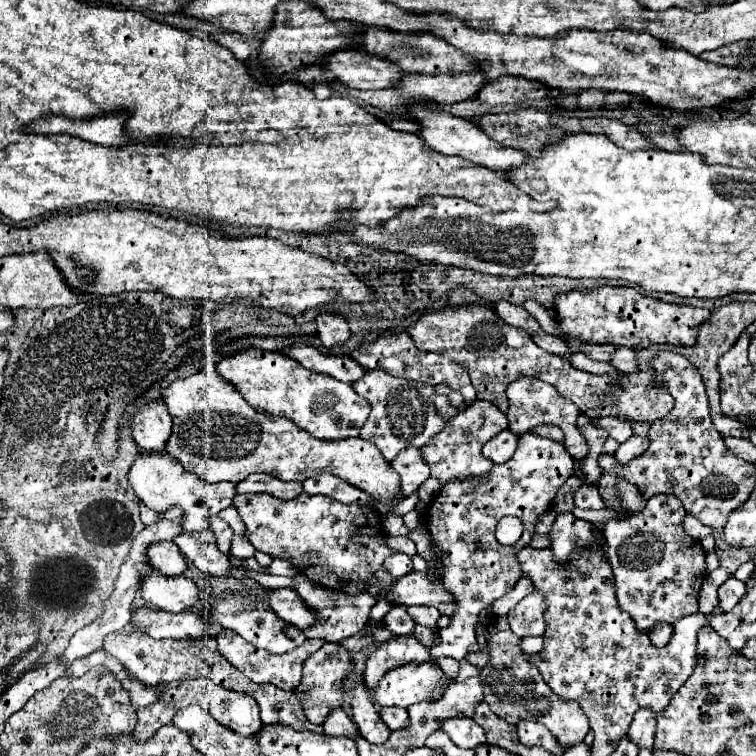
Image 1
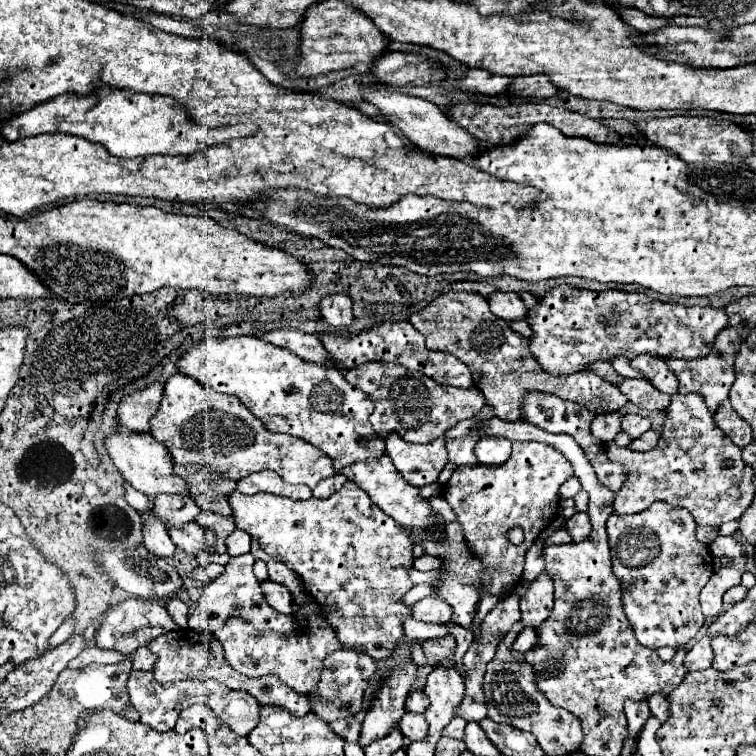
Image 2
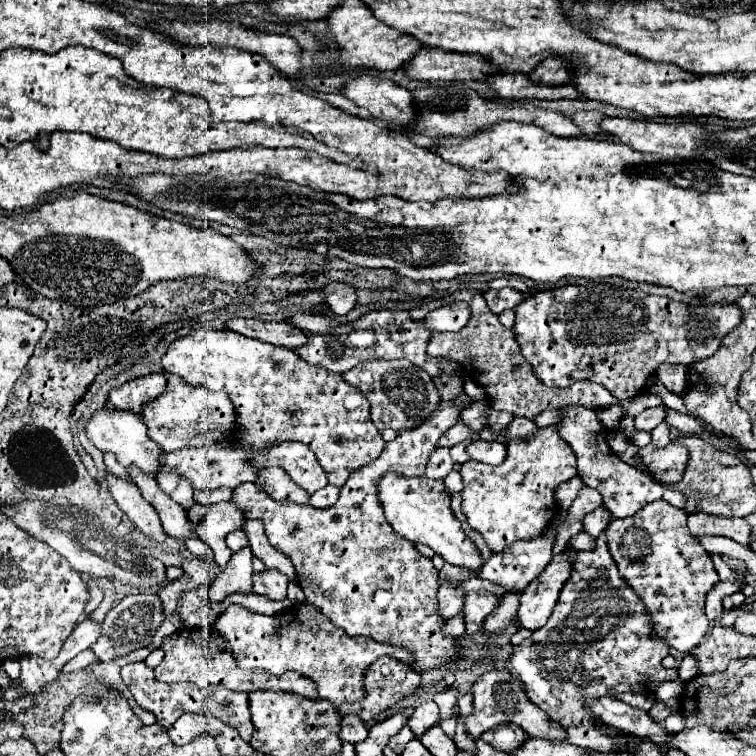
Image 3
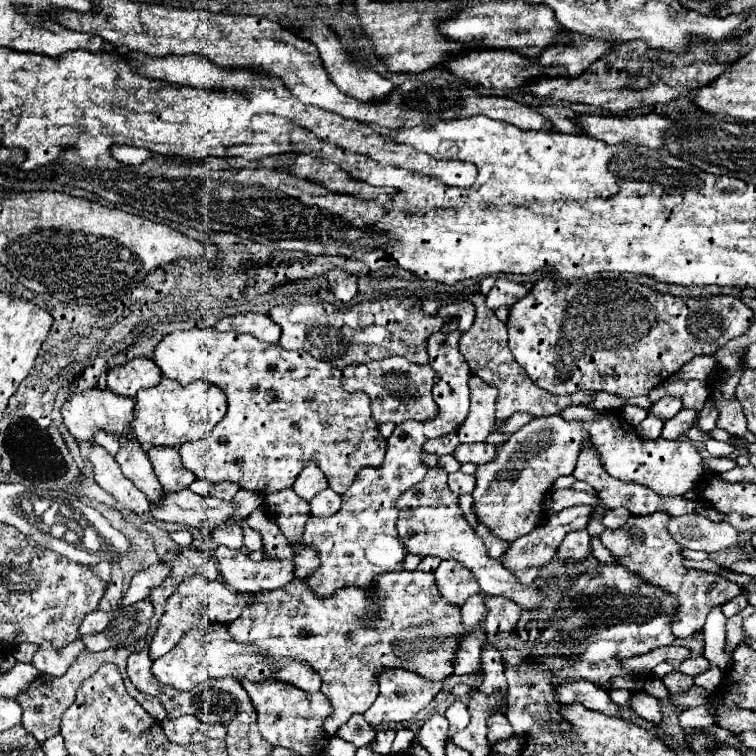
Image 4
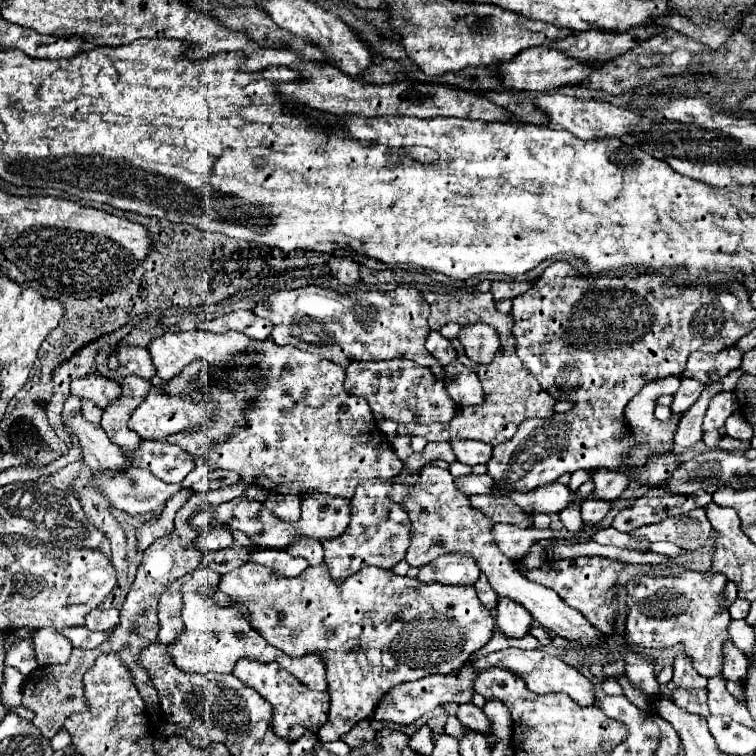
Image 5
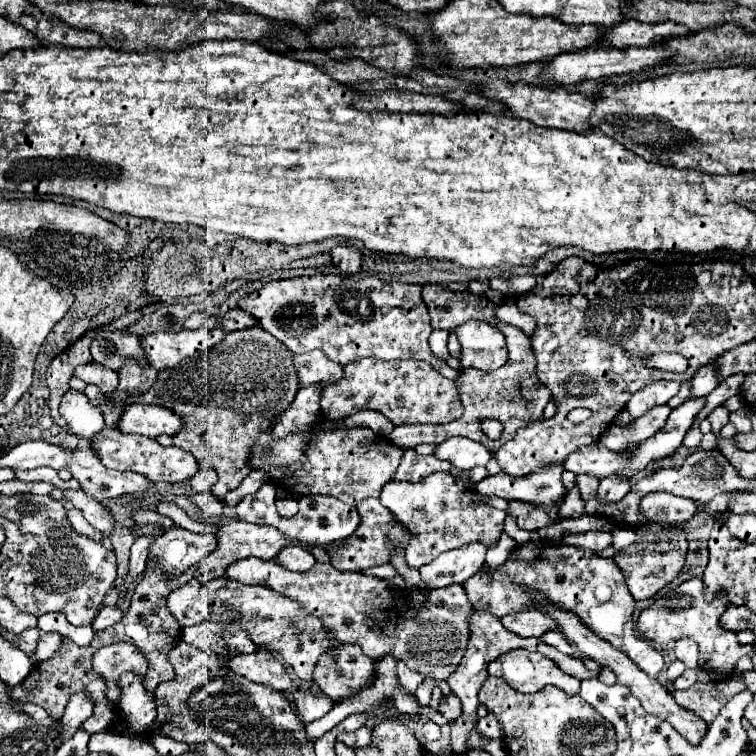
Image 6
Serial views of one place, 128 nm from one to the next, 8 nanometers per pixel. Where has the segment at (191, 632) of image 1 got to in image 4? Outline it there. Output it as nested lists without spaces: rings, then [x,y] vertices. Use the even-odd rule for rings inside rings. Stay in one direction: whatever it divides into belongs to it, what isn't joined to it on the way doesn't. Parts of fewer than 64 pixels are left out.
[[[140,600],[124,610],[116,610],[112,624],[108,624],[104,632],[86,634],[80,640],[92,652],[102,652],[118,646],[134,646],[140,638],[146,636],[152,612],[154,608],[150,600]]]

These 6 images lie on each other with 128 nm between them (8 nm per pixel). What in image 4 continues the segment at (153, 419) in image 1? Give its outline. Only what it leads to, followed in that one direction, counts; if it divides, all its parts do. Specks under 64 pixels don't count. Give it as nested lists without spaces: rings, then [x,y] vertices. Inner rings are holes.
[[[132,358],[122,366],[108,370],[108,388],[120,396],[134,398],[138,390],[156,386],[162,380],[160,368],[150,358]]]

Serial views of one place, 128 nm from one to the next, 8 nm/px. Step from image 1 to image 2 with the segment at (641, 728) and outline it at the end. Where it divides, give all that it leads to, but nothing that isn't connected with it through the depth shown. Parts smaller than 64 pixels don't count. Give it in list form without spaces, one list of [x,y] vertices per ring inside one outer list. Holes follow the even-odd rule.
[[[656,692],[654,696],[650,696],[648,698],[648,704],[650,704],[652,716],[660,718],[662,722],[668,720],[668,696],[664,692]]]

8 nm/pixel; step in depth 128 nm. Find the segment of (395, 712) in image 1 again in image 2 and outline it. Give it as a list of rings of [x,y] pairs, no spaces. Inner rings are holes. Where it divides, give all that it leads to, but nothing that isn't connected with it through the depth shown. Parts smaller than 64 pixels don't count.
[[[406,712],[404,720],[400,722],[400,730],[406,738],[410,740],[424,740],[428,736],[428,722],[424,716],[420,714],[412,714],[412,712]]]

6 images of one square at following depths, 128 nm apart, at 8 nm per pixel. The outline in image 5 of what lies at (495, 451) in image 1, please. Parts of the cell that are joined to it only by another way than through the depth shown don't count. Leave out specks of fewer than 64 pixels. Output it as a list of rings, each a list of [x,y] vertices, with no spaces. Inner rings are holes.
[[[452,440],[450,446],[456,454],[456,460],[468,466],[488,464],[488,460],[492,458],[492,446],[480,444],[478,440]]]

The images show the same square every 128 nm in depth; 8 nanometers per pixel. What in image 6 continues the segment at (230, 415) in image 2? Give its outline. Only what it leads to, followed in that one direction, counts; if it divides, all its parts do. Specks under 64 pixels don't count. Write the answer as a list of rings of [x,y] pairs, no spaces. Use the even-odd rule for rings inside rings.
[[[156,404],[126,406],[118,420],[120,432],[142,434],[148,438],[156,438],[160,434],[176,434],[180,428],[182,428],[180,416],[176,416],[172,410],[156,406]]]

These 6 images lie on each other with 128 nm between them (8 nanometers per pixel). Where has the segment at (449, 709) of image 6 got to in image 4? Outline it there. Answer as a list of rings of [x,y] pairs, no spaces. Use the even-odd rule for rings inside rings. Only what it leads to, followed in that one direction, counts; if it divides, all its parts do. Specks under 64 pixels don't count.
[[[490,712],[488,716],[488,742],[496,744],[500,740],[506,740],[512,736],[512,726],[508,724],[508,718],[500,712]]]

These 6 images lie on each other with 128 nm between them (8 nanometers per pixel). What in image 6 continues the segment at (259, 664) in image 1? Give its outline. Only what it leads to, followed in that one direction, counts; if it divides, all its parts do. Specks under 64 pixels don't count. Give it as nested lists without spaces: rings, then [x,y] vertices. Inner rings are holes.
[[[246,558],[232,564],[226,576],[244,584],[264,584],[292,600],[298,600],[308,608],[308,612],[324,622],[324,628],[332,638],[360,644],[362,652],[374,660],[380,660],[384,652],[392,652],[396,660],[404,660],[426,678],[446,680],[446,642],[468,640],[468,612],[472,612],[472,606],[468,604],[462,584],[432,590],[430,600],[414,612],[406,604],[396,610],[396,602],[408,602],[410,598],[402,594],[402,600],[398,600],[400,594],[390,590],[384,580],[358,572],[340,572],[332,564],[322,562],[316,562],[308,572],[292,572],[276,560]],[[366,610],[374,612],[368,614]]]

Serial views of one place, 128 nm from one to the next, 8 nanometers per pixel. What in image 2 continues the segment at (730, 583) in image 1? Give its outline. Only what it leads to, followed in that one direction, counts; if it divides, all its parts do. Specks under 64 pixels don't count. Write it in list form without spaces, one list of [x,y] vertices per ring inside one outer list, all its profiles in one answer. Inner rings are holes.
[[[734,586],[734,588],[730,588],[726,594],[724,594],[724,604],[736,604],[736,602],[740,602],[740,600],[744,600],[746,598],[746,588],[744,586]]]

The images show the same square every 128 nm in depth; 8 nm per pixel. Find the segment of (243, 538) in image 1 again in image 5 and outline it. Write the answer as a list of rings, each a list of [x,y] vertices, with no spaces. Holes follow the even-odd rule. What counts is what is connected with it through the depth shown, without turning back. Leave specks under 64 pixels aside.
[[[210,528],[206,532],[202,532],[194,542],[192,546],[202,550],[202,552],[214,552],[214,550],[222,550],[226,548],[228,544],[232,544],[232,534],[224,528]]]

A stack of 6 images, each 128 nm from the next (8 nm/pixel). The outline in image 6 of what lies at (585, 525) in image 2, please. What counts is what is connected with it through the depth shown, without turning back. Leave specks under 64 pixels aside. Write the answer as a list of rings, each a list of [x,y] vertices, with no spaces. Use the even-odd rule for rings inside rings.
[[[652,492],[640,502],[642,514],[650,522],[660,524],[682,524],[696,514],[696,502],[668,492]]]

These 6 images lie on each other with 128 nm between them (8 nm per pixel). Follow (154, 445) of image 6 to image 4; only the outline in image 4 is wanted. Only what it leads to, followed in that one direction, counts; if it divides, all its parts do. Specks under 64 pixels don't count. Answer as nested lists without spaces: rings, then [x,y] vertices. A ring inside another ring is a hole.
[[[152,446],[148,450],[148,458],[152,462],[158,482],[168,492],[178,492],[180,488],[188,488],[196,480],[196,476],[182,464],[176,448]]]

